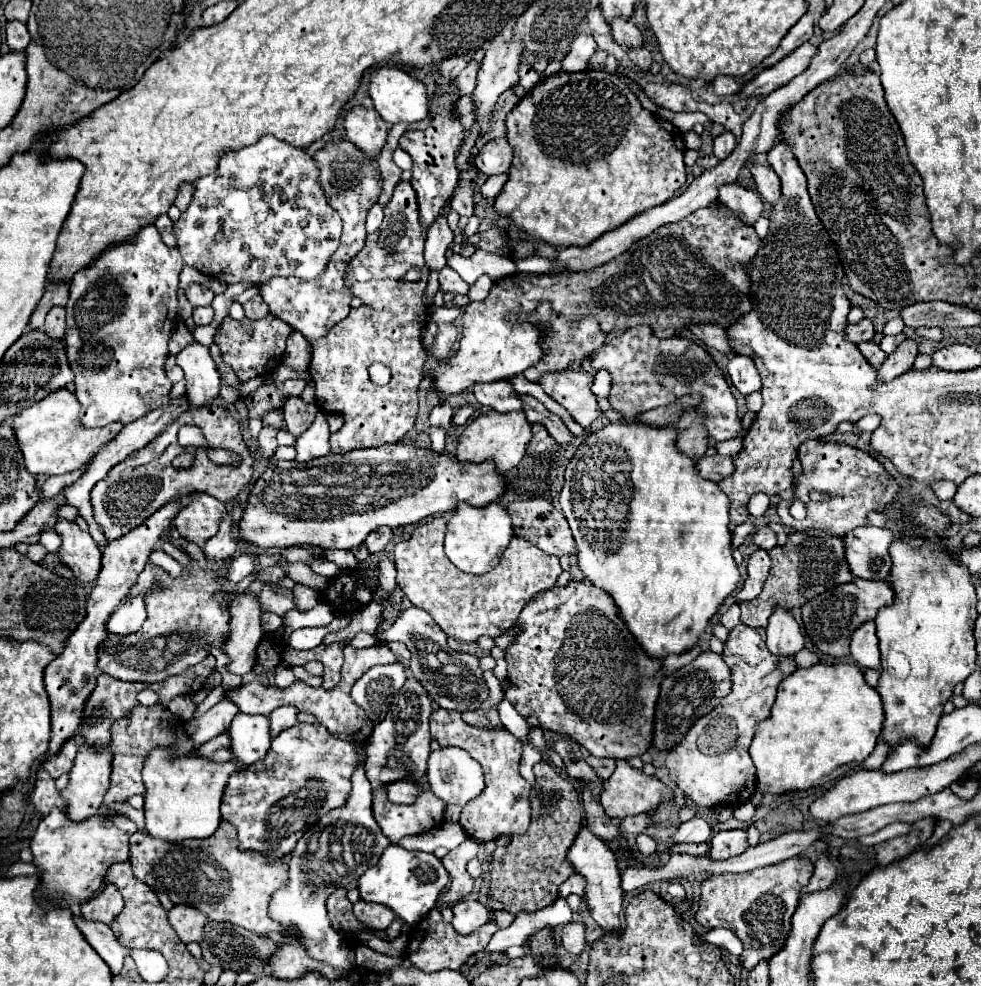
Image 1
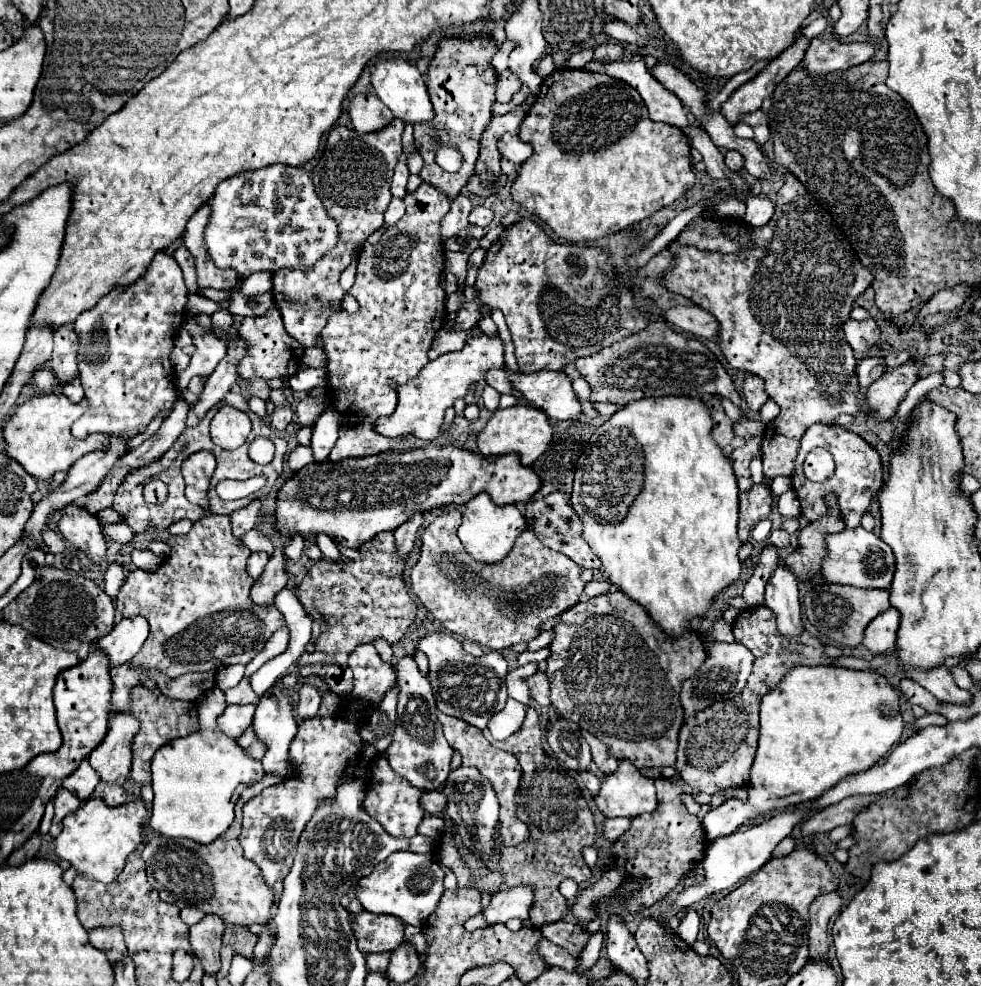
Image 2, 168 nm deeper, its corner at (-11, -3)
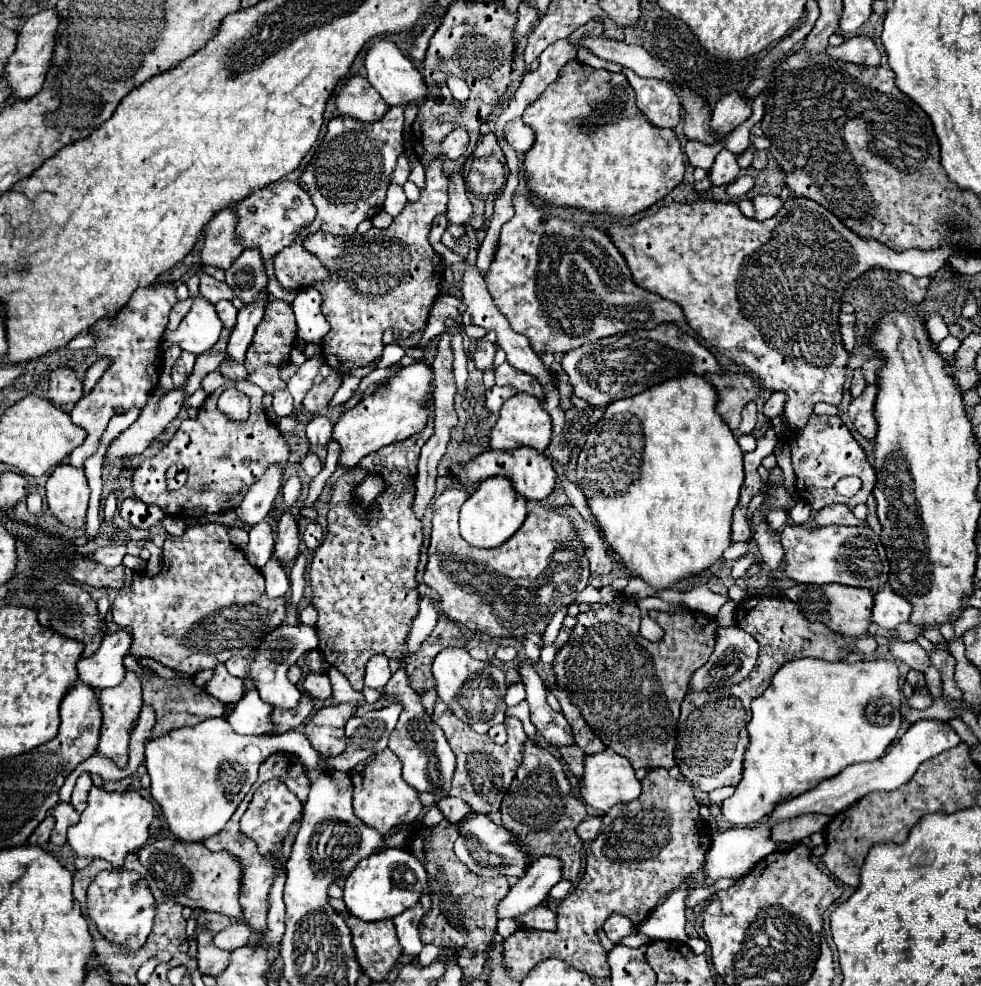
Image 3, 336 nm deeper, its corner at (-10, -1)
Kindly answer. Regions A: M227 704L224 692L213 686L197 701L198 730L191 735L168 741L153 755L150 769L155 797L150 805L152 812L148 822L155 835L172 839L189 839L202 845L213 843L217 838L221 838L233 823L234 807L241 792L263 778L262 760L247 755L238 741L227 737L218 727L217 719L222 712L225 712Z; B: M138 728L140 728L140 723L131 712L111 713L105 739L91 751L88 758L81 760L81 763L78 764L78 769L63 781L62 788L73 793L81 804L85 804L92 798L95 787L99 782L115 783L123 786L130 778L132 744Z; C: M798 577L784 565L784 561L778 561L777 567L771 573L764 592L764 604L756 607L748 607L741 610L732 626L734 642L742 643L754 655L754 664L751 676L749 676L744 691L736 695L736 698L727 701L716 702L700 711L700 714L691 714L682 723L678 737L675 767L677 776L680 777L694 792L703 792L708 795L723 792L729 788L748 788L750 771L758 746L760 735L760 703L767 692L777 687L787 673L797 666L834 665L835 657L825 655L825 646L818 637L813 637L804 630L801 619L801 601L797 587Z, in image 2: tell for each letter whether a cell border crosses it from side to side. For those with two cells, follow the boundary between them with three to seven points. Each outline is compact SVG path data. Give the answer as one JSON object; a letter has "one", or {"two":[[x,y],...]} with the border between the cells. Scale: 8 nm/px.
{"A":"one","B":{"two":[[88,758],[90,766],[99,776],[100,781]]},"C":{"two":[[763,604],[772,611],[777,629],[783,635],[793,637],[803,631]]}}

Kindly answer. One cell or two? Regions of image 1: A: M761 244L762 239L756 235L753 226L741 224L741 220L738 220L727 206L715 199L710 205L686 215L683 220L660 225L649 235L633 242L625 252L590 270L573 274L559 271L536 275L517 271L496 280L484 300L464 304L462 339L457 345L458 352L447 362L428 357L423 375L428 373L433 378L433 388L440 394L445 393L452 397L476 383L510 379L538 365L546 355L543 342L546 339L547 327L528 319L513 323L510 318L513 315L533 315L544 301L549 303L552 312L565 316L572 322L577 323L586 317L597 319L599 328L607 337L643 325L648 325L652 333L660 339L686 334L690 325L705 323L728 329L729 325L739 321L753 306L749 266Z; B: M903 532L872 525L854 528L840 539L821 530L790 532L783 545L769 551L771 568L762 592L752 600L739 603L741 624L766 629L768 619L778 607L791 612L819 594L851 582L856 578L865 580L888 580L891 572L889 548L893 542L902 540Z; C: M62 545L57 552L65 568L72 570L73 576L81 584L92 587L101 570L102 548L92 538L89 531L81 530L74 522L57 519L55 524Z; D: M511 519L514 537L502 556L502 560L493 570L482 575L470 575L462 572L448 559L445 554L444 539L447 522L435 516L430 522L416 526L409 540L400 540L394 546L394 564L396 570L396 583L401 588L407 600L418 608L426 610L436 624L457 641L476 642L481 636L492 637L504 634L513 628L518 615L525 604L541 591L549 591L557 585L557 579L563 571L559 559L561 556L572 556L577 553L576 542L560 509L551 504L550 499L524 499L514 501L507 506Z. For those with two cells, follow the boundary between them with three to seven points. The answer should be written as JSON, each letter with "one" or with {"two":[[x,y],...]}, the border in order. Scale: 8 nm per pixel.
{"A":"one","B":{"two":[[843,539],[846,564],[854,576]]},"C":"one","D":{"two":[[515,536],[518,535],[527,539],[535,546],[546,553],[553,554],[558,559]]}}

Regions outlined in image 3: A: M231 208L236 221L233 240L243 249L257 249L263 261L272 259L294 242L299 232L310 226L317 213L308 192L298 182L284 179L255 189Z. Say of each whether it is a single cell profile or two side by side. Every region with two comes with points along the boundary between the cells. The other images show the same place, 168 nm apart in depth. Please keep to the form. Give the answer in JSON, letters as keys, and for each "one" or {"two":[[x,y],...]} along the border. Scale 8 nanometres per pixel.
{"A":"one"}

